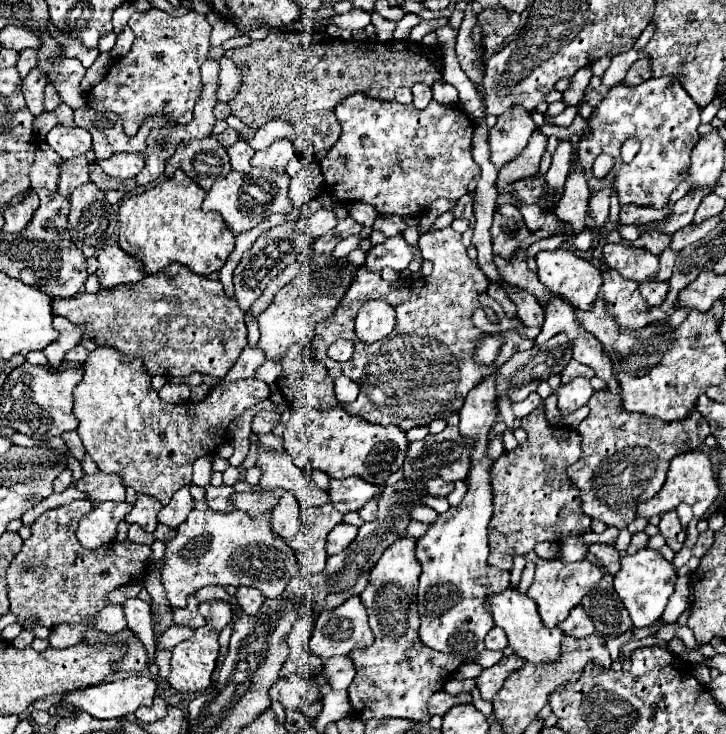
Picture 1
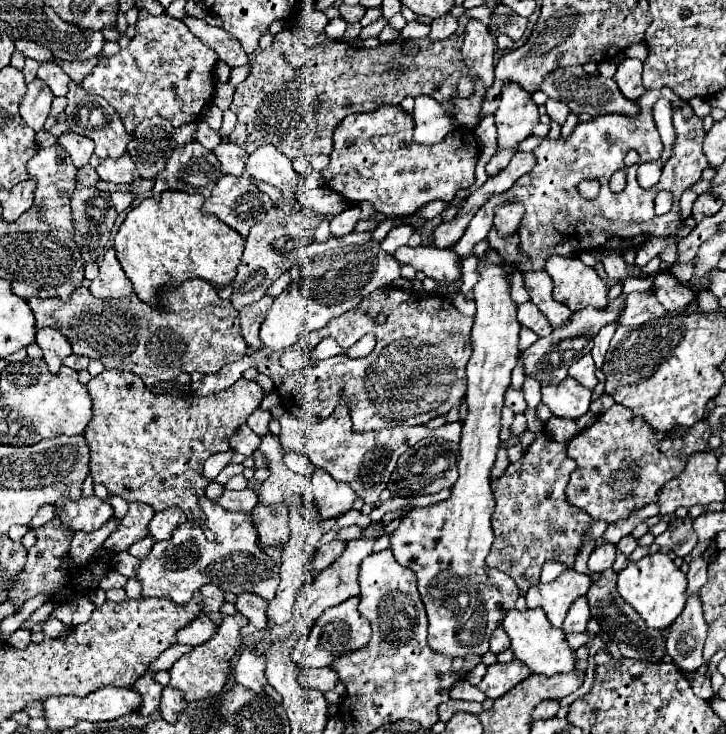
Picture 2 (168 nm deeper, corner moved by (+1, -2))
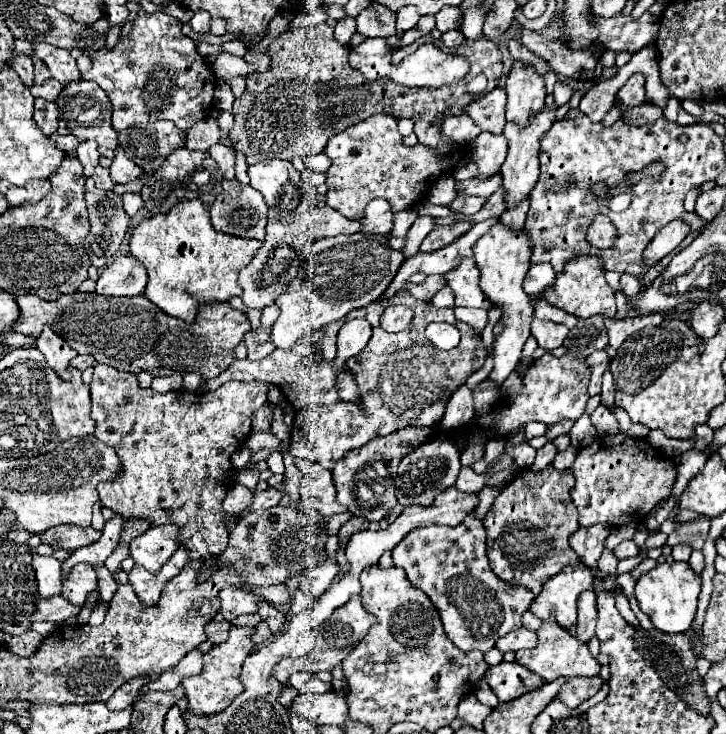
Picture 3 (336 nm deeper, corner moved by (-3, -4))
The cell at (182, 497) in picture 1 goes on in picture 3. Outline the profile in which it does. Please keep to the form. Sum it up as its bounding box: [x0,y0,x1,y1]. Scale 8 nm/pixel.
[131,524,181,572]

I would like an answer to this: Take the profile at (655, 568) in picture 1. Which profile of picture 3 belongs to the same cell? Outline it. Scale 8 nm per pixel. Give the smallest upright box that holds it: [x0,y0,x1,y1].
[635,562,701,632]

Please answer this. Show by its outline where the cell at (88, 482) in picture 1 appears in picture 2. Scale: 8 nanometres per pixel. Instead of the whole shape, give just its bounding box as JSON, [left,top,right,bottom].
[55,496,113,532]

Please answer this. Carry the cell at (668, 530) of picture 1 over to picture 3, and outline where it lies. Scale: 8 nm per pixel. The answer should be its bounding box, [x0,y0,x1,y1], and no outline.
[667,518,709,550]

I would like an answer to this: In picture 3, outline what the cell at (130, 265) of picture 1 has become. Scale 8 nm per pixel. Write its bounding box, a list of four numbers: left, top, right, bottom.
[97,256,147,296]

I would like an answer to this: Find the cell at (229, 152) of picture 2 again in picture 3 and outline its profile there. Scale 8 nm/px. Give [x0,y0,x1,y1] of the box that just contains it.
[209,144,237,180]

